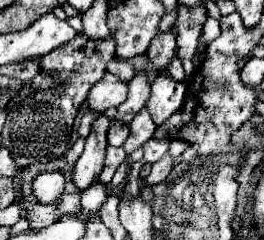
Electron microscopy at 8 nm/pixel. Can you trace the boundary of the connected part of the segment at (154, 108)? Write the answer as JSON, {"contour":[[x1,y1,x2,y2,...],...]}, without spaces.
{"contour":[[159,75,151,85,151,97,145,103,145,109,149,109,157,125,163,125,177,109,181,109,185,103,185,93,185,83,179,83,167,75]]}

